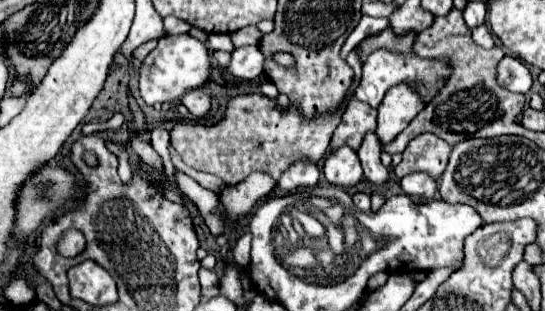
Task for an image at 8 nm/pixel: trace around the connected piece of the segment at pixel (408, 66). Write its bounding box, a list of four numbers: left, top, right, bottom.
[354,50,450,108]

